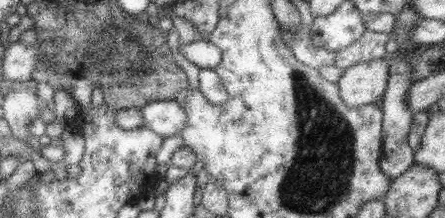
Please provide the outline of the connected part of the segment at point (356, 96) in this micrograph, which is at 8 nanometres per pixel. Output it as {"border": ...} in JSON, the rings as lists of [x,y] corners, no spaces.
{"border":[[[378,59],[344,70],[336,83],[342,103],[356,108],[381,100],[389,75],[387,65],[385,59]]]}

